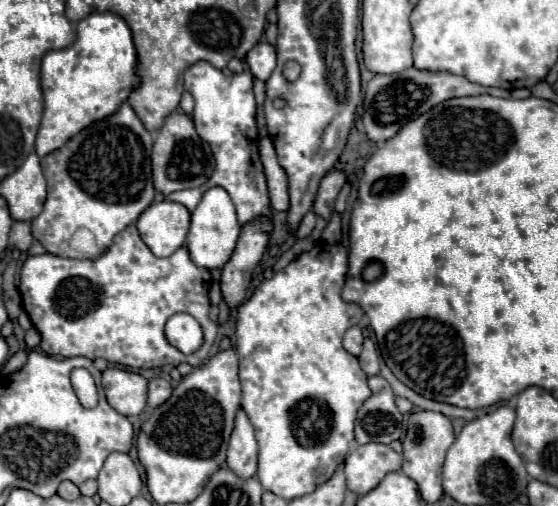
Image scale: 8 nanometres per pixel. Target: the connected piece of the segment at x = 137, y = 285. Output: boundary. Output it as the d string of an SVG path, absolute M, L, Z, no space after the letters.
M128 225L124 231L120 231L120 233L114 237L112 247L110 247L104 255L100 255L98 259L64 259L64 257L56 257L56 255L50 255L50 253L46 253L46 255L30 255L30 257L24 261L24 265L22 265L20 277L22 277L22 287L18 285L18 289L20 289L20 295L22 295L22 305L24 305L26 313L30 315L32 325L40 331L40 337L42 337L42 341L40 341L40 345L38 345L40 351L44 351L44 353L48 353L48 355L56 355L56 357L78 357L78 355L80 355L80 357L88 357L88 359L104 357L104 359L110 361L110 363L118 363L118 365L126 365L126 367L134 367L134 369L154 369L154 367L164 367L164 365L176 367L176 365L180 365L180 363L186 363L188 359L186 359L186 355L182 355L180 351L176 351L172 345L168 345L168 341L166 341L166 337L164 337L164 323L166 323L168 317L172 317L174 313L188 313L188 315L192 315L192 317L200 323L200 327L204 329L206 345L202 347L202 353L198 353L198 363L202 363L202 361L208 357L208 351L210 351L210 347L212 347L212 343L214 343L214 337L216 337L216 329L218 329L218 327L216 327L216 323L212 323L212 321L208 319L208 309L210 309L210 301L208 301L210 271L204 269L204 267L194 265L194 263L190 261L190 257L188 257L186 247L180 247L174 255L170 255L170 257L166 257L166 259L156 257L156 255L144 245L144 241L140 239L140 235L138 235L138 231L136 231L136 225Z

